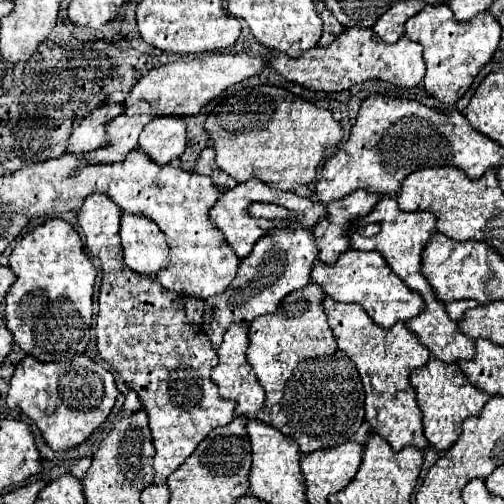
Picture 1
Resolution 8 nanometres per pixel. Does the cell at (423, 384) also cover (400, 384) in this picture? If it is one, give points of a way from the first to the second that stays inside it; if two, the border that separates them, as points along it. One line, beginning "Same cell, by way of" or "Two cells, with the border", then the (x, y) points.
Two cells, with the border (430, 446), (423, 433), (422, 411), (416, 400), (416, 391), (412, 384), (410, 384), (410, 374), (415, 369), (425, 366), (432, 356)

